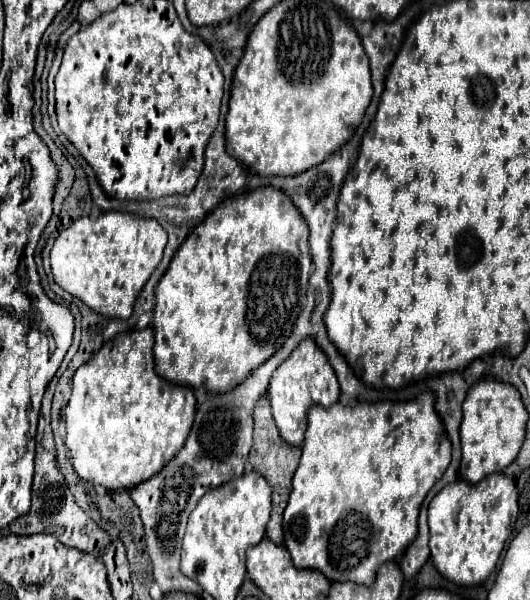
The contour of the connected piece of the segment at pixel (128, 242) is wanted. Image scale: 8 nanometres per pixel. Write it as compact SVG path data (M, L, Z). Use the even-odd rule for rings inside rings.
M101 212L97 218L83 216L65 228L53 244L53 278L91 310L107 318L129 318L141 288L163 256L165 244L165 230L153 218L129 212Z

